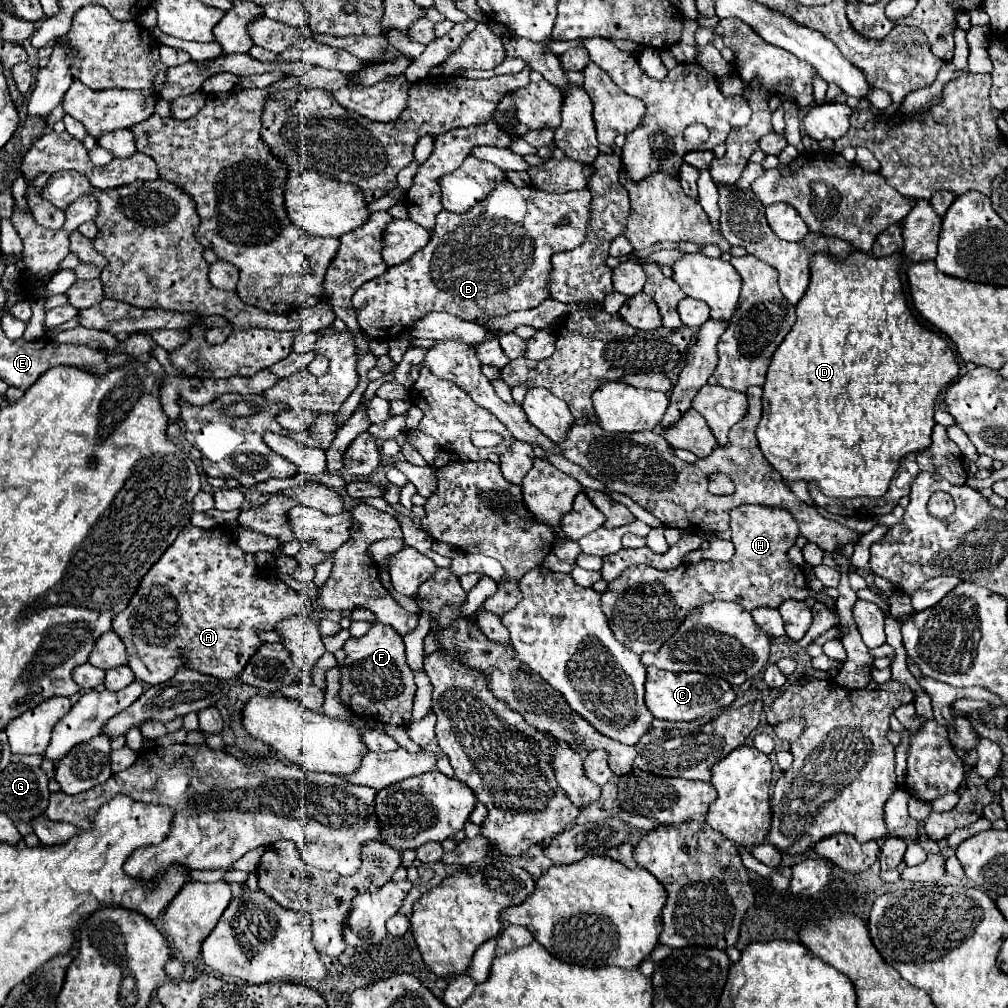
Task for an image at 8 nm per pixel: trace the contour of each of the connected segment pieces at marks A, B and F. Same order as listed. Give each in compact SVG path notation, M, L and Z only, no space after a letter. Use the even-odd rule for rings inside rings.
M188 524L162 554L158 564L142 578L138 592L130 600L130 608L114 618L112 630L126 644L128 666L134 670L136 678L150 686L170 680L180 666L228 680L236 678L250 656L264 644L258 638L258 632L276 630L288 616L314 616L314 612L314 604L308 596L288 588L284 582L266 580L256 566L254 554L240 550L232 534L224 534L218 526L204 530Z
M498 182L492 192L464 214L442 210L436 218L428 244L410 260L390 266L382 276L364 282L352 296L356 320L366 336L390 340L408 330L414 320L428 312L448 312L466 322L478 318L508 316L518 310L530 310L542 304L546 296L546 280L550 276L550 258L554 252L572 250L584 242L590 220L590 192L548 194L532 186L516 188L512 182Z
M376 622L366 636L350 638L344 646L346 664L342 670L342 688L340 700L356 716L366 720L376 720L382 724L406 726L412 716L412 702L416 694L414 674L406 664L404 640L402 636L380 622Z

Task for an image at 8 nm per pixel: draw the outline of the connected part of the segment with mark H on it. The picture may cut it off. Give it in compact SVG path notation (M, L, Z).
M754 504L738 506L730 514L730 530L736 546L730 562L702 560L698 564L680 564L672 570L630 566L618 580L610 582L600 602L616 640L636 654L656 652L678 630L690 610L714 600L736 602L746 612L760 606L778 608L788 598L806 600L808 596L834 606L832 598L804 586L802 570L786 556L798 536L798 524L790 512Z

